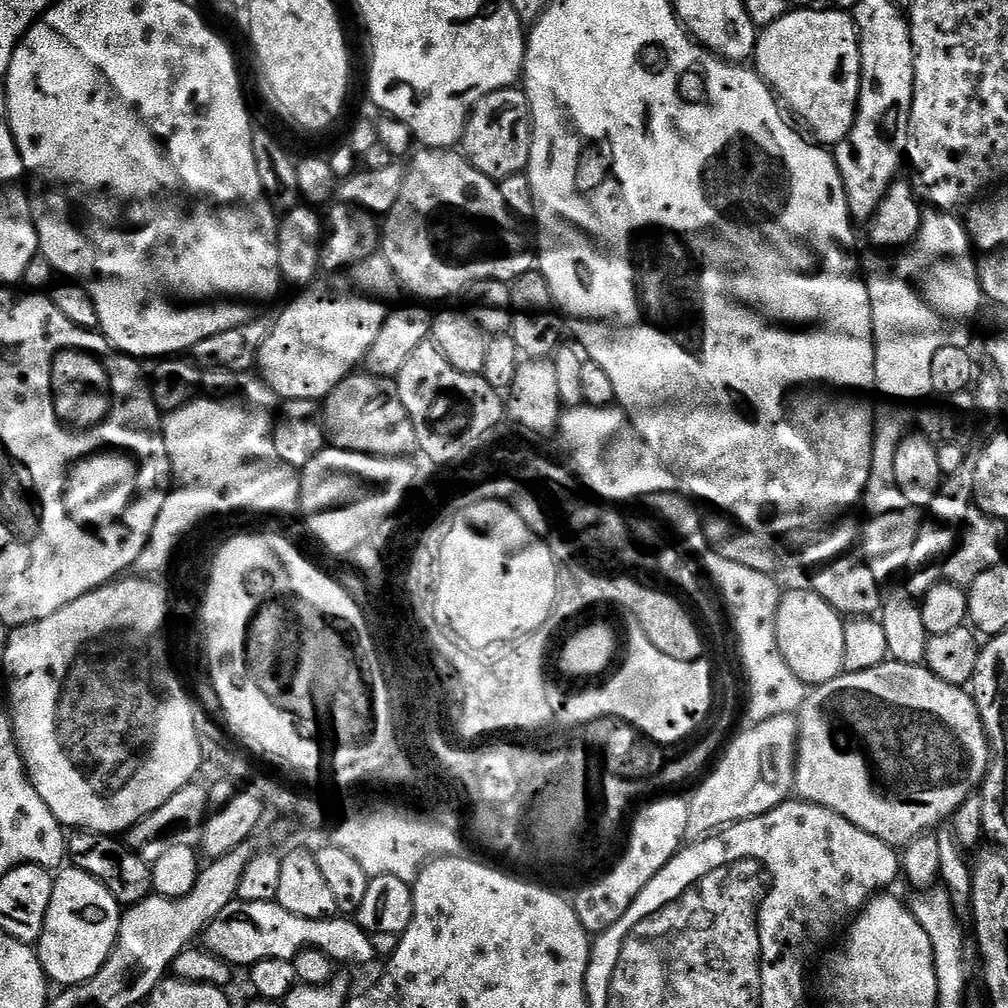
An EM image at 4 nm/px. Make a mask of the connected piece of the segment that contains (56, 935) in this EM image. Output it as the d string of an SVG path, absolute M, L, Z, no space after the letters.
M68 866L59 875L52 881L50 910L46 910L46 922L35 950L49 981L53 985L71 986L94 978L102 970L116 945L122 905L98 878L82 870Z

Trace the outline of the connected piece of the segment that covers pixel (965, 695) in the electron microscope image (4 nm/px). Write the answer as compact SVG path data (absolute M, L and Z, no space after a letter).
M889 658L870 670L844 672L830 682L815 685L809 691L806 702L800 707L798 723L800 742L796 749L795 795L801 800L807 800L809 804L834 809L838 814L842 814L842 818L854 822L854 826L866 830L866 834L874 834L874 838L892 845L897 850L903 849L904 845L925 835L929 830L939 829L943 820L944 823L951 821L962 802L977 795L988 773L988 766L992 763L992 747L988 744L988 735L978 714L978 706L972 700L971 691L950 682L942 682L942 678L934 675L924 664L903 664Z

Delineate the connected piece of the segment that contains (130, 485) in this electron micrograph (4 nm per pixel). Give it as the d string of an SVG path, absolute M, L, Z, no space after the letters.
M105 450L79 460L72 465L68 473L68 485L64 487L64 505L70 518L92 530L117 523L136 498L137 471L133 457L116 450Z

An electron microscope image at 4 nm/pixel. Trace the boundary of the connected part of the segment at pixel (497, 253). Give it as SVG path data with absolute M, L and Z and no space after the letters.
M425 147L419 151L407 161L404 189L398 202L387 212L388 221L382 224L382 255L390 262L399 287L413 292L416 295L413 297L424 302L448 300L467 284L475 286L482 280L511 282L533 271L538 264L533 241L532 244L528 241L527 234L520 229L521 221L506 206L499 183L482 174L459 151Z

